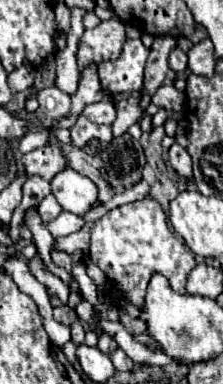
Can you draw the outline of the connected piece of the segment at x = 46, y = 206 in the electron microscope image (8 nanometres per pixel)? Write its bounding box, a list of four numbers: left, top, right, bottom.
[38,195,62,221]

